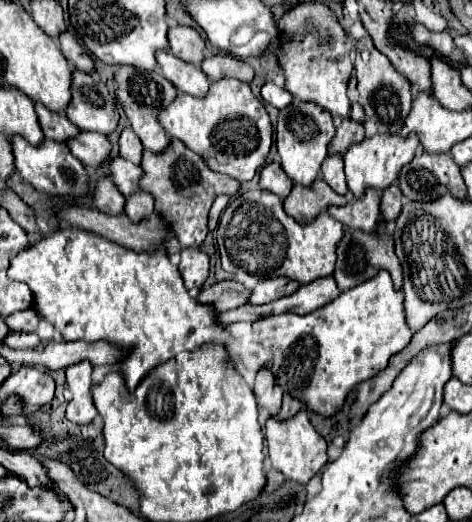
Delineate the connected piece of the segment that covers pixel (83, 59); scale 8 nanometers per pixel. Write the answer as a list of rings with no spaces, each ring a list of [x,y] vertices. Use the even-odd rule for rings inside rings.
[[[62,32],[58,36],[58,42],[60,42],[62,54],[68,58],[70,64],[74,64],[82,72],[94,72],[94,62],[90,58],[90,54],[86,54],[84,46],[70,32]]]

